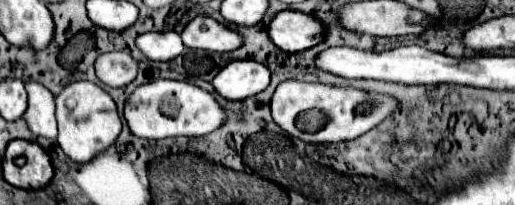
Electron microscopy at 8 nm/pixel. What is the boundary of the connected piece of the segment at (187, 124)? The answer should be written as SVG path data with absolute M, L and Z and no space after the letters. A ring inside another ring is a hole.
M160 79L160 81L140 85L128 97L126 107L124 107L124 117L130 125L130 131L144 139L166 139L166 137L178 137L178 135L204 137L216 131L226 121L224 107L214 99L212 93L196 85L190 85L186 81L170 81L170 79ZM166 107L174 107L172 115L166 113Z

